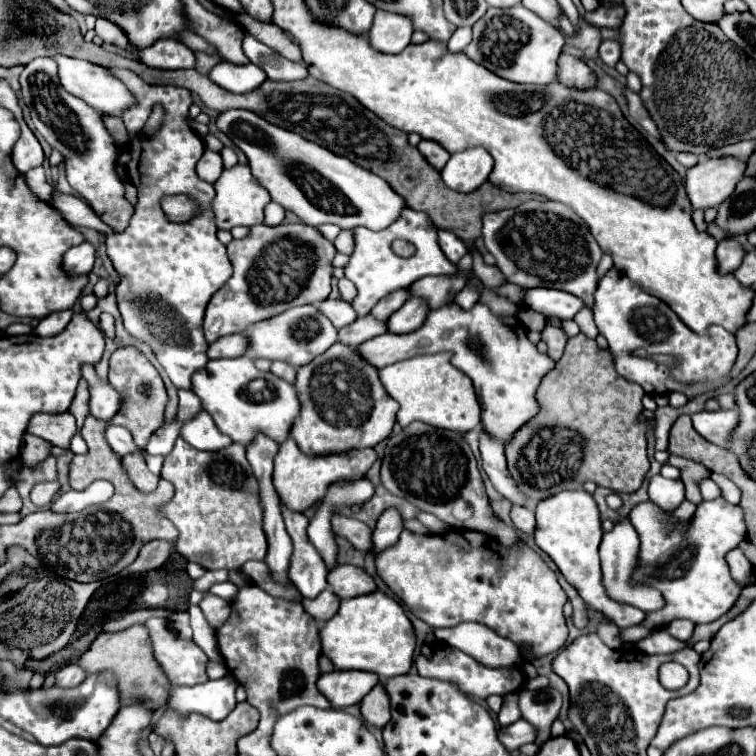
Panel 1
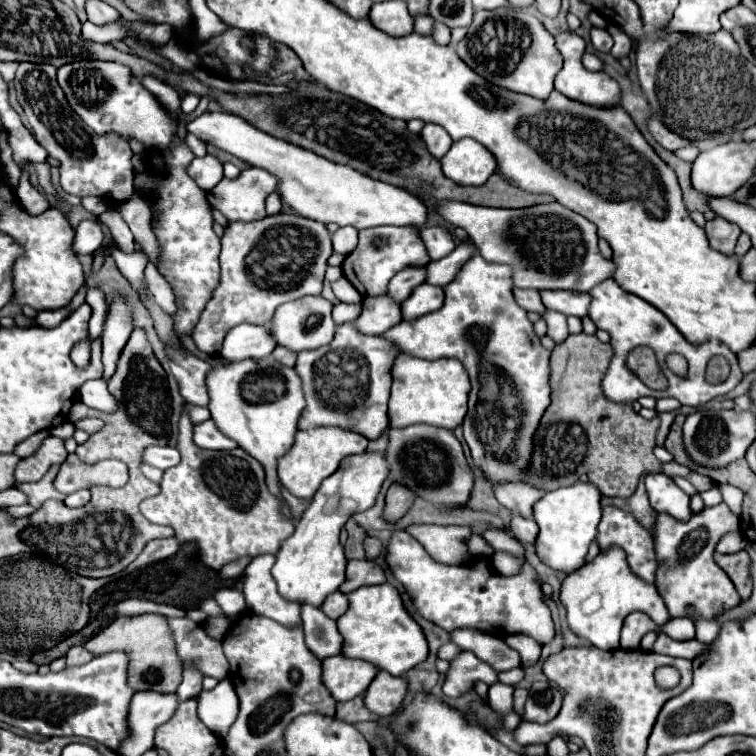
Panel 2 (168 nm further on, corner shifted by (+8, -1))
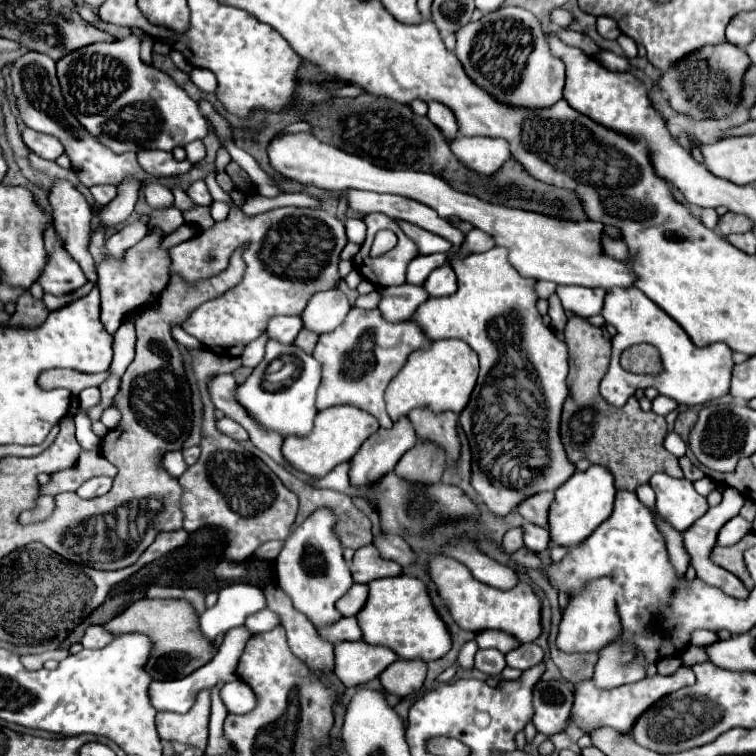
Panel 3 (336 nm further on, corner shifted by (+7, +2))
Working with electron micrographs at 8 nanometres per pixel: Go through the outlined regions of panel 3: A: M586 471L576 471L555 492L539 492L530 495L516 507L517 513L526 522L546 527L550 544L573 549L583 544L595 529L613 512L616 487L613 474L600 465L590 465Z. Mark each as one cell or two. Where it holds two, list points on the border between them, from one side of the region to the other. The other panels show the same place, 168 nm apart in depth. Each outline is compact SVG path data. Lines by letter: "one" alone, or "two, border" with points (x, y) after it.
A: two, border (554, 492), (547, 510), (548, 527)

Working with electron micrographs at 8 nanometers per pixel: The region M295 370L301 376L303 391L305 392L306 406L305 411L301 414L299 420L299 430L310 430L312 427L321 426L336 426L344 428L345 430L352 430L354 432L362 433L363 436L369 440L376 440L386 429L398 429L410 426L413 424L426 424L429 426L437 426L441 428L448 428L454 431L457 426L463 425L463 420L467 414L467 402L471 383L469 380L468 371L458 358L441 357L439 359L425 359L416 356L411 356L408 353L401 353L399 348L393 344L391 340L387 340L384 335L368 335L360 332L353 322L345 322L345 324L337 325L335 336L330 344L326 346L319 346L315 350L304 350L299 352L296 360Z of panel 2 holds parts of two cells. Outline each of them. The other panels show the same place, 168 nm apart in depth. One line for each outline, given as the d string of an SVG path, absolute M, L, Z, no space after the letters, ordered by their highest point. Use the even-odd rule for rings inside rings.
M353 322L337 325L330 344L299 352L295 370L301 376L306 406L299 420L299 430L336 426L362 433L376 440L389 429L387 404L391 394L392 367L401 352L384 335L360 332Z
M401 353L394 361L392 377L391 394L387 404L389 429L404 428L413 424L426 424L454 431L457 426L463 425L463 420L467 414L471 383L466 367L458 358L425 359L411 356L408 353Z

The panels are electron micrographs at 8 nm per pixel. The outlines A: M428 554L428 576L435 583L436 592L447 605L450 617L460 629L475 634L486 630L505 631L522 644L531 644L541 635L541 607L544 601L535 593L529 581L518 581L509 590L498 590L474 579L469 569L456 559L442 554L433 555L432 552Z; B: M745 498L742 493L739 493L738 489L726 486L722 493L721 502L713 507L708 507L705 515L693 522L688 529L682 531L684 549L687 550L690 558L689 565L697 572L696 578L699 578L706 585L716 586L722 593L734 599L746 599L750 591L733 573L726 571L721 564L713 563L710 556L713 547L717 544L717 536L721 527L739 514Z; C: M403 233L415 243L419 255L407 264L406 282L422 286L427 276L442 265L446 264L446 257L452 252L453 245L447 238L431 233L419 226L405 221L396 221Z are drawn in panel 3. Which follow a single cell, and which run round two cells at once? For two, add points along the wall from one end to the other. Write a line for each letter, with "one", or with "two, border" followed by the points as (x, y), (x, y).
A: one
B: one
C: two, border (419, 254), (438, 252), (446, 254)

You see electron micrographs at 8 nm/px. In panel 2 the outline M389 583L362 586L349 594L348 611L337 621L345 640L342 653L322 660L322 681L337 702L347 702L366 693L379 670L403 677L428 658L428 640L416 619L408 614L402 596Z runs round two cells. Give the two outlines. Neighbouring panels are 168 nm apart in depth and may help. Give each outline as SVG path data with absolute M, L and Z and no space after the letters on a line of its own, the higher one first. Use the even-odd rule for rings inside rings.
M389 583L362 586L349 594L348 611L337 621L345 640L342 653L349 658L367 660L379 670L403 677L405 672L428 658L428 640L416 619L408 614L402 596Z
M341 653L321 662L322 681L337 702L347 702L366 693L379 671L372 662L349 658Z

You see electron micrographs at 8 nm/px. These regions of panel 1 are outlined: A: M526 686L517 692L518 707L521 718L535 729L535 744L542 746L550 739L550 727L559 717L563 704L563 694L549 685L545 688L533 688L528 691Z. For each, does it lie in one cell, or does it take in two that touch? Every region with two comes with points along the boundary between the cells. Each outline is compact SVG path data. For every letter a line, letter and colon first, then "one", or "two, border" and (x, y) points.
A: one

